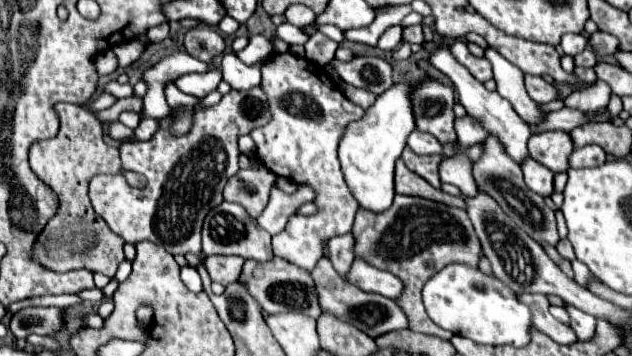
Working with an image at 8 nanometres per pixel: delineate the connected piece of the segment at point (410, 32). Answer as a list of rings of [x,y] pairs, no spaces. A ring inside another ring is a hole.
[[[408,26],[402,32],[402,40],[410,42],[410,44],[422,44],[424,42],[424,34],[422,34],[422,26]]]

